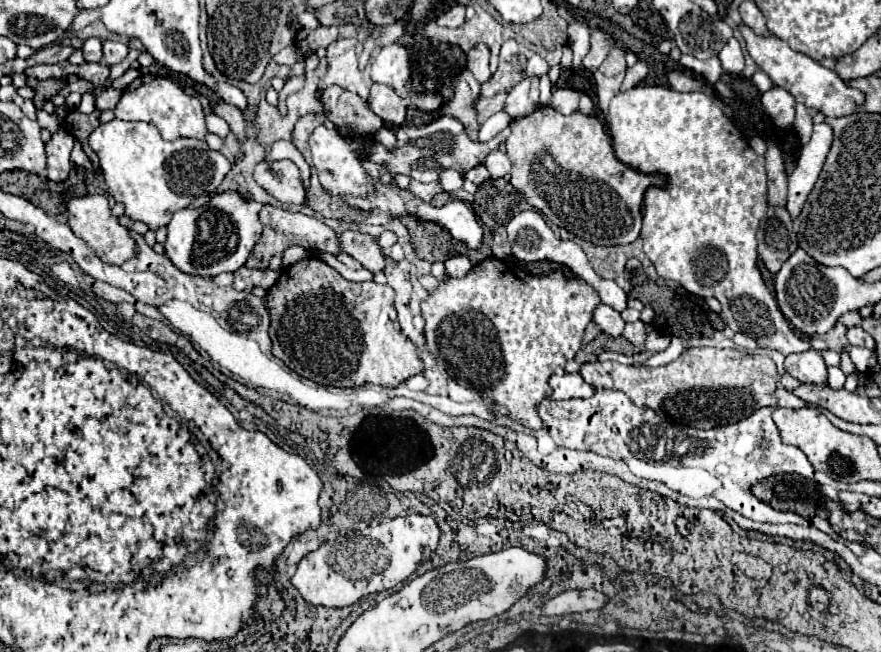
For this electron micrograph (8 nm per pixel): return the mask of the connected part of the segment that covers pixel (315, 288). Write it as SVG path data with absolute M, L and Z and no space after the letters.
M305 258L283 268L281 274L283 276L277 284L267 290L267 308L271 314L269 338L273 342L271 350L275 358L285 362L299 376L337 388L353 388L367 382L383 388L397 388L407 378L423 372L417 346L403 336L397 322L389 318L395 316L391 288L375 282L349 282L319 258Z

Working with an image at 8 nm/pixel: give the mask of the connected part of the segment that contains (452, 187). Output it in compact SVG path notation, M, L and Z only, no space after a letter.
M449 168L449 170L443 170L443 172L441 172L441 176L439 176L439 184L441 184L441 188L443 188L445 192L453 194L455 190L461 188L461 184L463 184L463 176L461 176L459 172L455 172L453 168Z

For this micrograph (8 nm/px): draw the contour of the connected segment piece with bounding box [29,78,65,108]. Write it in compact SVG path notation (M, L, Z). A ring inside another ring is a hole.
M29 78L29 86L35 90L35 106L41 108L53 94L57 94L63 86L65 86L65 80L63 78L49 78L49 80L31 80Z

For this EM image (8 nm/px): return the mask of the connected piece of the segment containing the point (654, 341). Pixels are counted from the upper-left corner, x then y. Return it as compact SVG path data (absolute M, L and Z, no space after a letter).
M653 330L653 332L651 332L649 336L647 336L645 348L647 348L649 352L663 352L663 350L667 350L667 346L669 346L667 334L663 334L663 332L657 332L657 330Z

